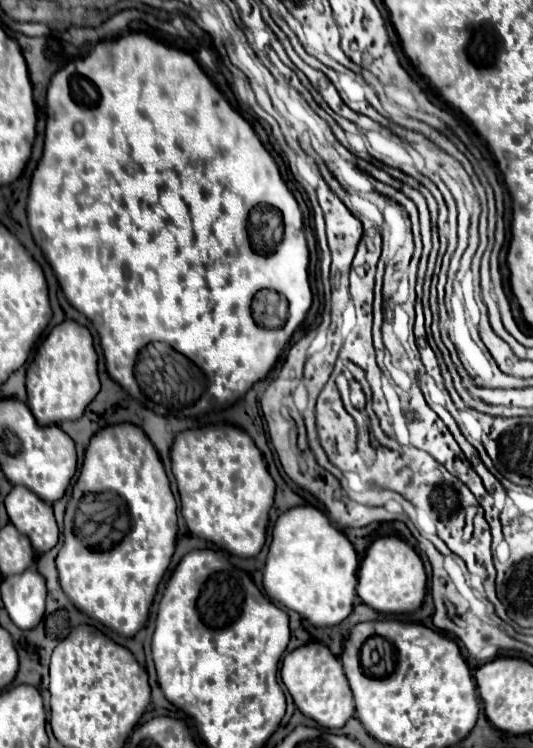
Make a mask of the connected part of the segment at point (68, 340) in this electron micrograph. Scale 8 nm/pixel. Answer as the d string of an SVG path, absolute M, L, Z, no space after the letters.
M64 320L62 324L54 326L46 340L38 346L36 356L26 372L28 408L32 410L36 422L40 426L50 426L64 420L78 420L100 392L96 366L98 356L88 328L78 326L72 320Z

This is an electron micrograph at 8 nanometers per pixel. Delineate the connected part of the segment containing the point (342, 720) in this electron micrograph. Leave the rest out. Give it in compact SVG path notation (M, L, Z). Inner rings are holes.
M310 642L292 650L282 662L280 676L286 690L294 698L294 704L298 706L298 710L304 716L316 720L320 726L330 730L342 728L350 718L356 716L354 698L352 698L348 680L344 676L342 664L324 644Z

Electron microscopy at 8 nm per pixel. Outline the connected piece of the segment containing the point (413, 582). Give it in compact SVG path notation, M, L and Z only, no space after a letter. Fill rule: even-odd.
M384 536L368 548L358 572L358 598L382 614L408 614L422 606L426 596L426 572L420 556L404 540Z

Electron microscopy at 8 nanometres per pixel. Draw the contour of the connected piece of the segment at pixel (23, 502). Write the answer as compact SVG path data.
M14 486L4 504L10 522L30 540L38 554L46 554L58 544L58 526L52 506L40 500L32 490Z

